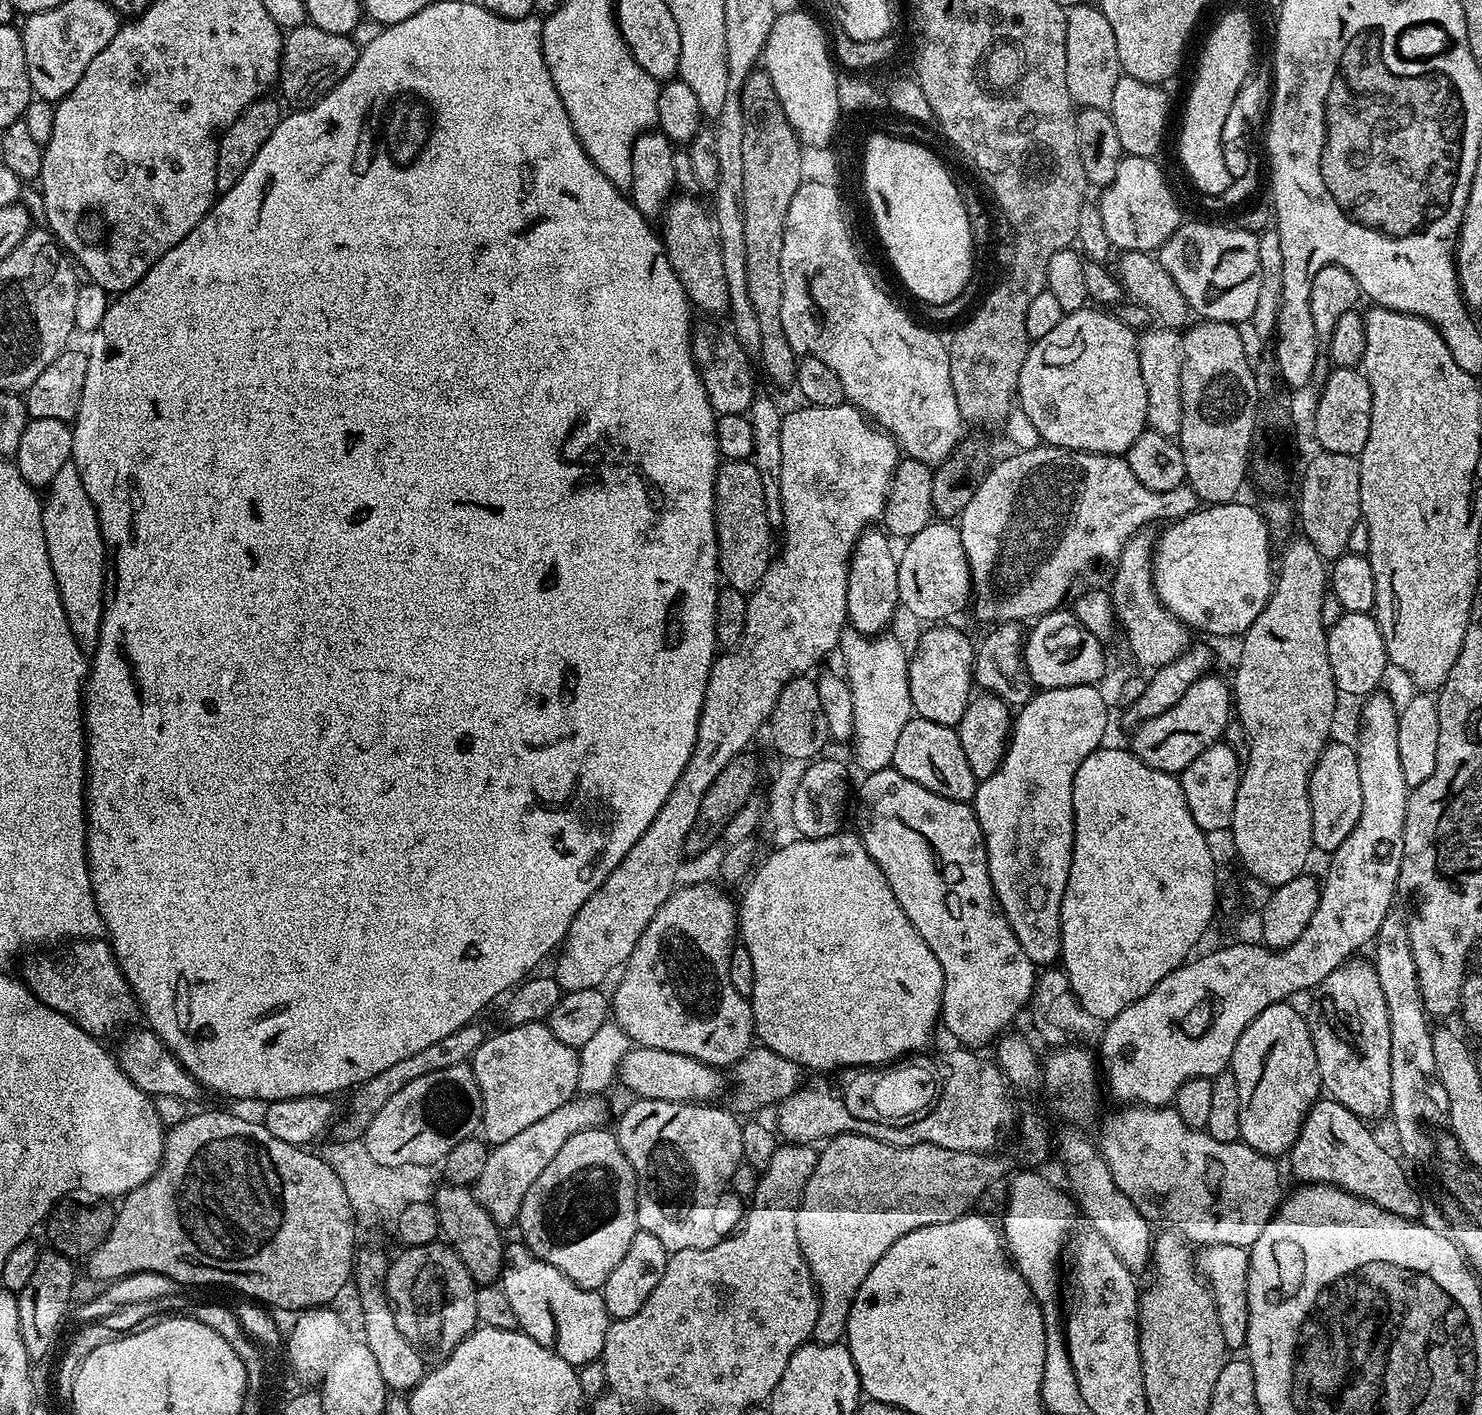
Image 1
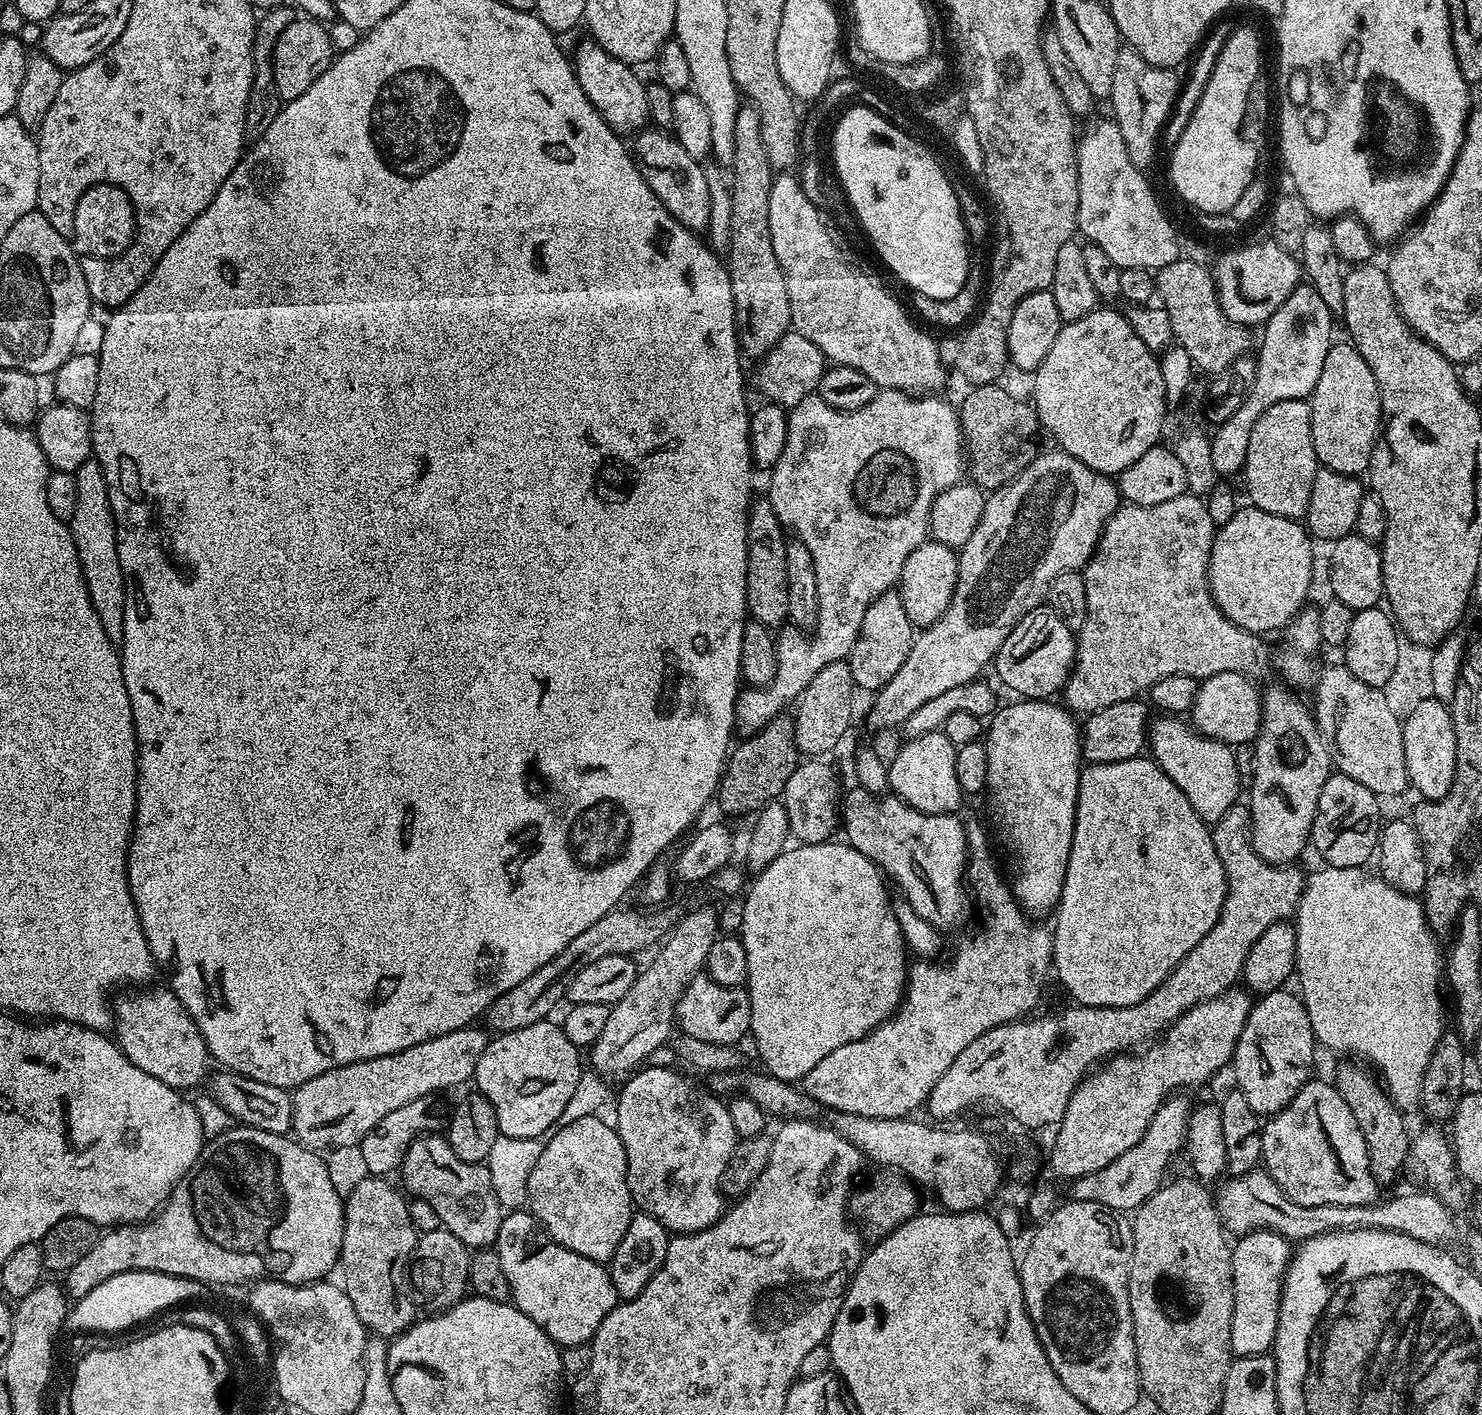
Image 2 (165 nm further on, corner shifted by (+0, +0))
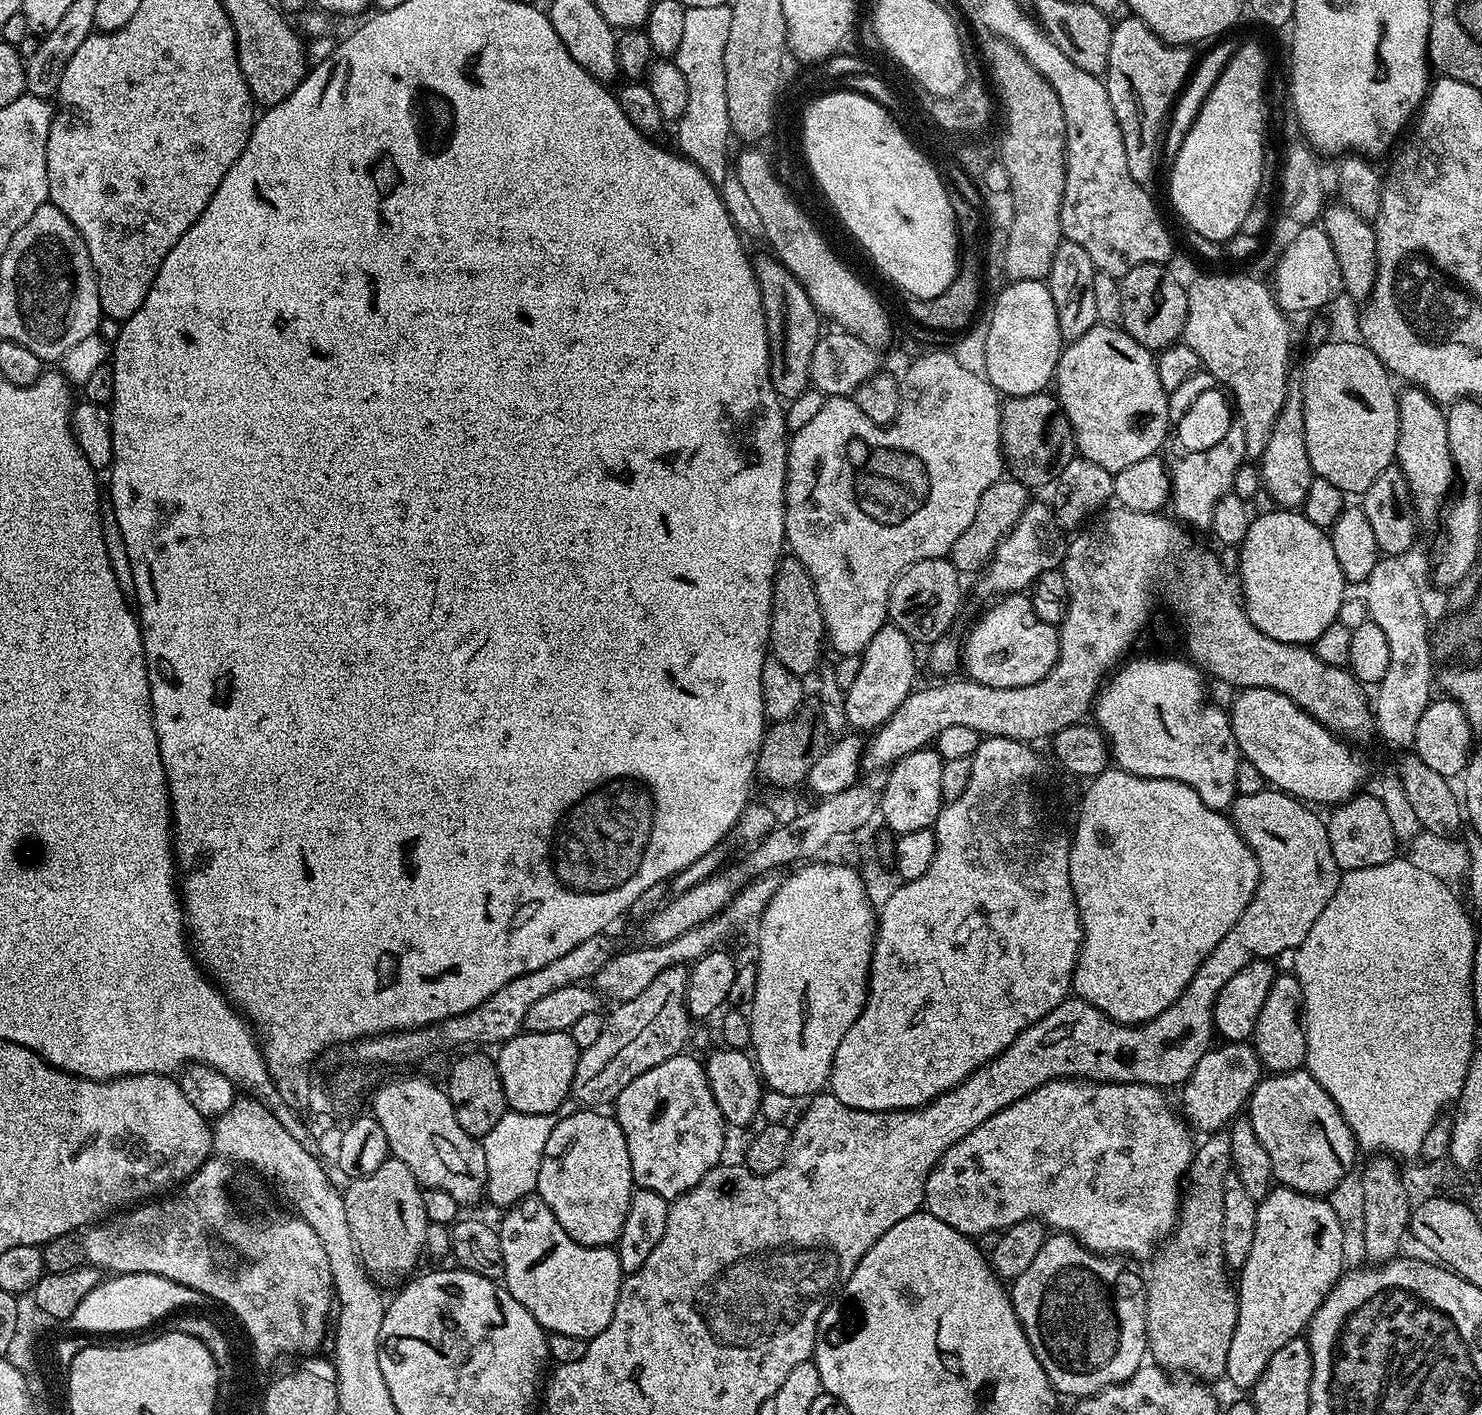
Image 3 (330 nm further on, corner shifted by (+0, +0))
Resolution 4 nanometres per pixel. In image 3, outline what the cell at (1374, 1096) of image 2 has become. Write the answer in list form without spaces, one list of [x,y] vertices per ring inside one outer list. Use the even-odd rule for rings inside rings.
[[[1376,1154],[1360,1176],[1360,1196],[1364,1199],[1364,1252],[1372,1262],[1387,1262],[1401,1255],[1400,1243],[1409,1235],[1412,1204],[1403,1186],[1401,1165],[1393,1157]]]

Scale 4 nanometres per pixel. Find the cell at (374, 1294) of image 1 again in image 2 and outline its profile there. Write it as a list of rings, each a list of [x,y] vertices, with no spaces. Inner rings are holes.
[[[367,1176],[345,1197],[343,1244],[338,1261],[342,1287],[353,1303],[355,1313],[365,1329],[380,1338],[399,1336],[416,1318],[414,1306],[406,1294],[406,1277],[418,1233],[410,1222],[408,1200],[388,1182],[383,1177]]]

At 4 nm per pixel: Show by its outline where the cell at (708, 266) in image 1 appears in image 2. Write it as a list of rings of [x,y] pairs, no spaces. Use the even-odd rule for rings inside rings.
[[[645,126],[630,140],[632,159],[635,160],[646,186],[654,190],[658,202],[682,226],[697,234],[707,233],[710,222],[710,187],[707,185],[705,165],[690,158],[690,153],[682,147],[671,131]]]

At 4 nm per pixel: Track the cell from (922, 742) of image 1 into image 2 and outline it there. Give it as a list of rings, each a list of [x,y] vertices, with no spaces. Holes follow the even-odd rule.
[[[944,731],[922,734],[913,740],[905,739],[904,745],[896,752],[896,757],[888,764],[888,786],[891,795],[897,796],[914,810],[922,810],[926,814],[956,814],[961,810],[960,803],[966,800],[964,791],[958,786],[958,774],[954,771],[954,758],[957,745],[946,738]]]

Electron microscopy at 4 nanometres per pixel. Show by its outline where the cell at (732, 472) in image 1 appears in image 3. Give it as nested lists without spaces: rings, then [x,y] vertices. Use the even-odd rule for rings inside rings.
[[[791,554],[785,555],[780,561],[780,569],[776,572],[768,647],[771,655],[778,662],[782,662],[786,670],[801,678],[813,675],[821,663],[820,655],[824,648],[826,652],[824,615],[820,609],[818,594],[814,590],[814,582],[806,566],[802,566],[802,562]]]

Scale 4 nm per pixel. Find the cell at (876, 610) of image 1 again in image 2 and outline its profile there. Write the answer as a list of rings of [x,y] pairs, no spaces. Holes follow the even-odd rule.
[[[899,591],[883,592],[874,602],[870,602],[870,610],[866,610],[862,618],[862,630],[858,630],[858,638],[852,647],[852,655],[848,657],[848,665],[852,671],[852,682],[857,689],[865,688],[869,694],[879,692],[898,669],[906,662],[906,654],[910,654],[910,646],[914,639],[914,626],[910,618],[906,618],[906,606],[902,606]]]

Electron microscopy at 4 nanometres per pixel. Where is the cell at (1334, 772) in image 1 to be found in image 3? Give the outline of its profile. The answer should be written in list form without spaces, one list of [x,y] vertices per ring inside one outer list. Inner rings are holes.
[[[1364,795],[1351,796],[1344,803],[1335,805],[1331,809],[1332,817],[1327,817],[1326,820],[1334,862],[1344,872],[1389,864],[1398,856],[1398,841],[1394,834],[1394,826],[1386,814],[1386,806],[1382,806],[1379,795]]]

